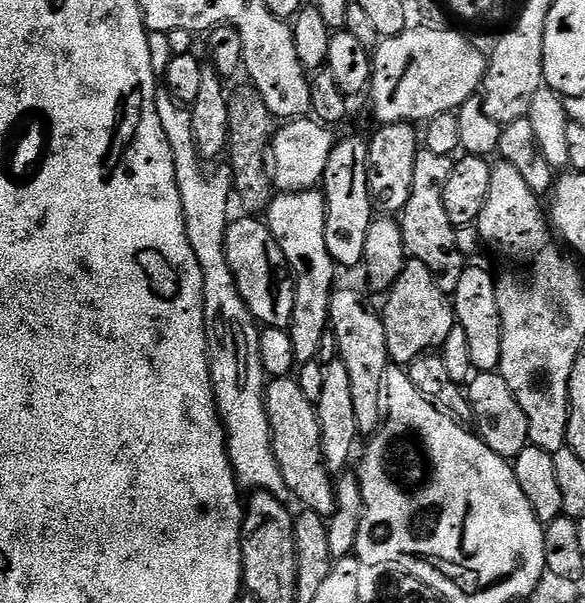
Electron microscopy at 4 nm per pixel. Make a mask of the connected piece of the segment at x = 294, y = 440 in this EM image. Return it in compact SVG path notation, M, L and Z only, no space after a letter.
M294 376L277 377L265 385L267 414L271 424L271 442L277 455L277 467L289 483L292 498L303 504L304 510L318 517L331 519L335 513L335 485L333 475L323 461L321 423L316 402L309 400Z

